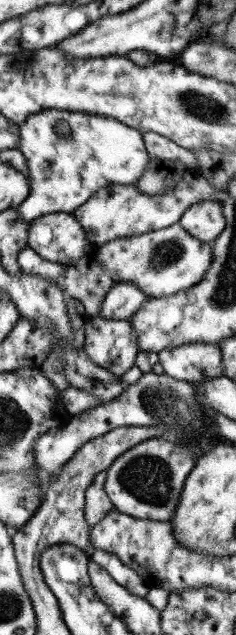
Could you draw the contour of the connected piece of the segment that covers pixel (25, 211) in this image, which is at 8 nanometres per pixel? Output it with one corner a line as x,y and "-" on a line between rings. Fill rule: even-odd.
44,110
26,118
19,130
17,150
27,161
31,189
16,210
28,224
44,214
73,214
95,192
111,184
135,185
148,165
142,133
98,114
-
62,122
70,128
68,135
56,133
56,126

